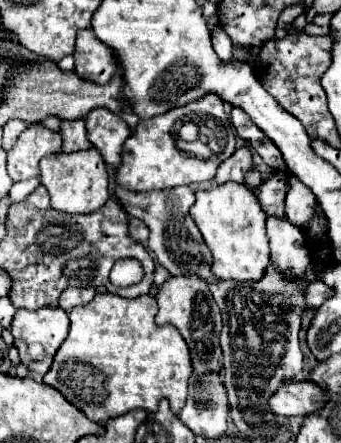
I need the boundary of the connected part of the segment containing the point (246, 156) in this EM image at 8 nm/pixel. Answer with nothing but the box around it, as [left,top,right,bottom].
[193,146,253,190]

